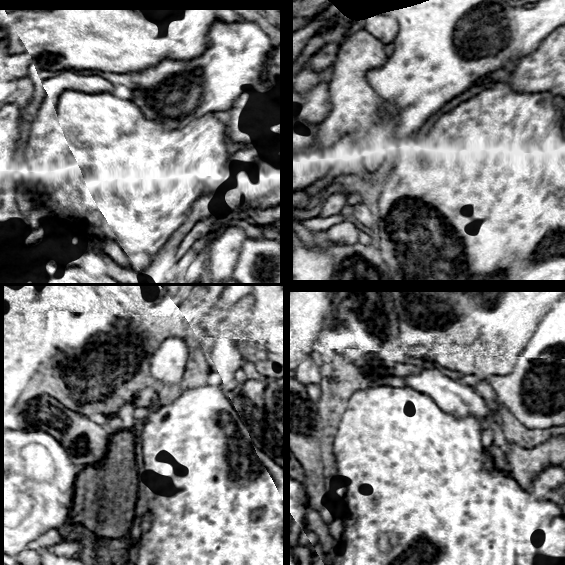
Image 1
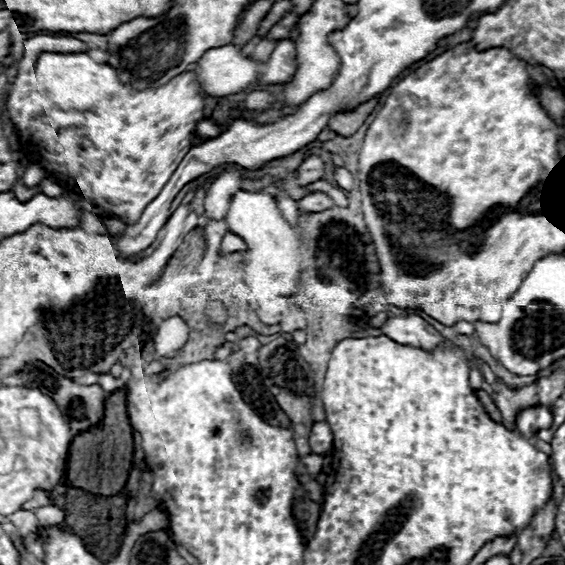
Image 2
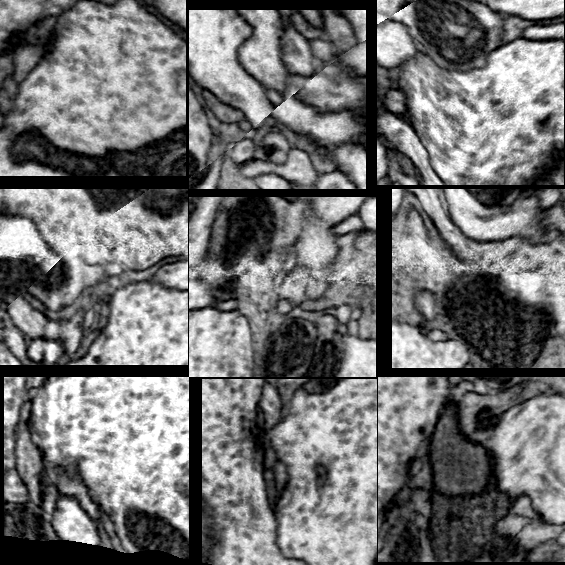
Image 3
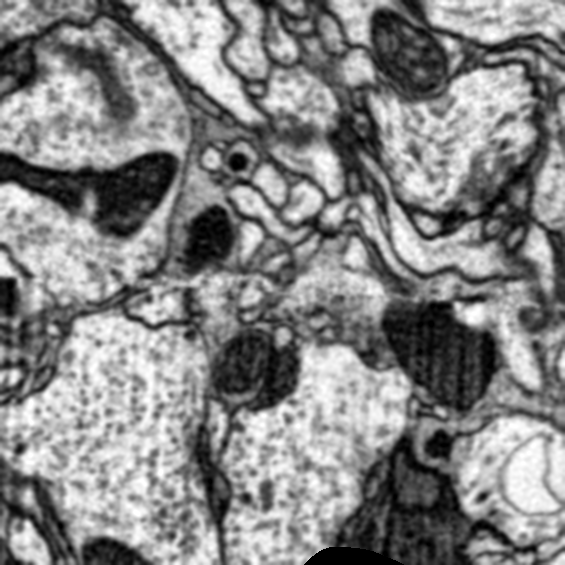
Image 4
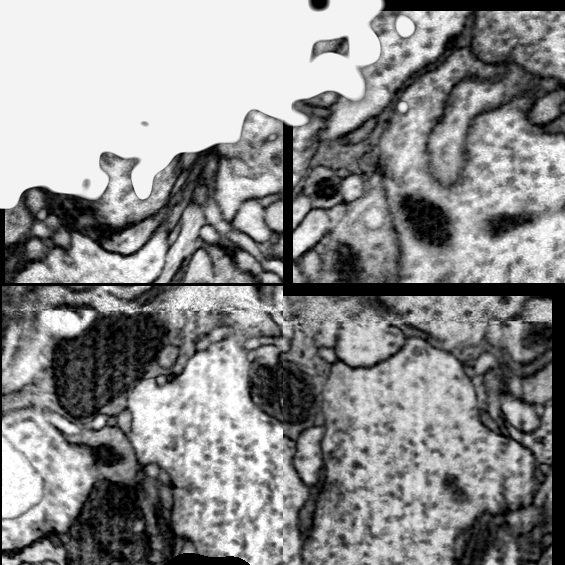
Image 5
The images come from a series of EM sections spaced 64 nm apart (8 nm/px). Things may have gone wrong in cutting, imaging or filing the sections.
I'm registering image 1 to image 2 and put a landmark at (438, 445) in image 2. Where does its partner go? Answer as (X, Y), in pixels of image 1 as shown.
(449, 496)

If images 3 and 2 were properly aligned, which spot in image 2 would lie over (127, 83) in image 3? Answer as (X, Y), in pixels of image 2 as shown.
(452, 125)

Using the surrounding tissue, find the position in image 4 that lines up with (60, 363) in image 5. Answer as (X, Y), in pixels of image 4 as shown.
(485, 355)

